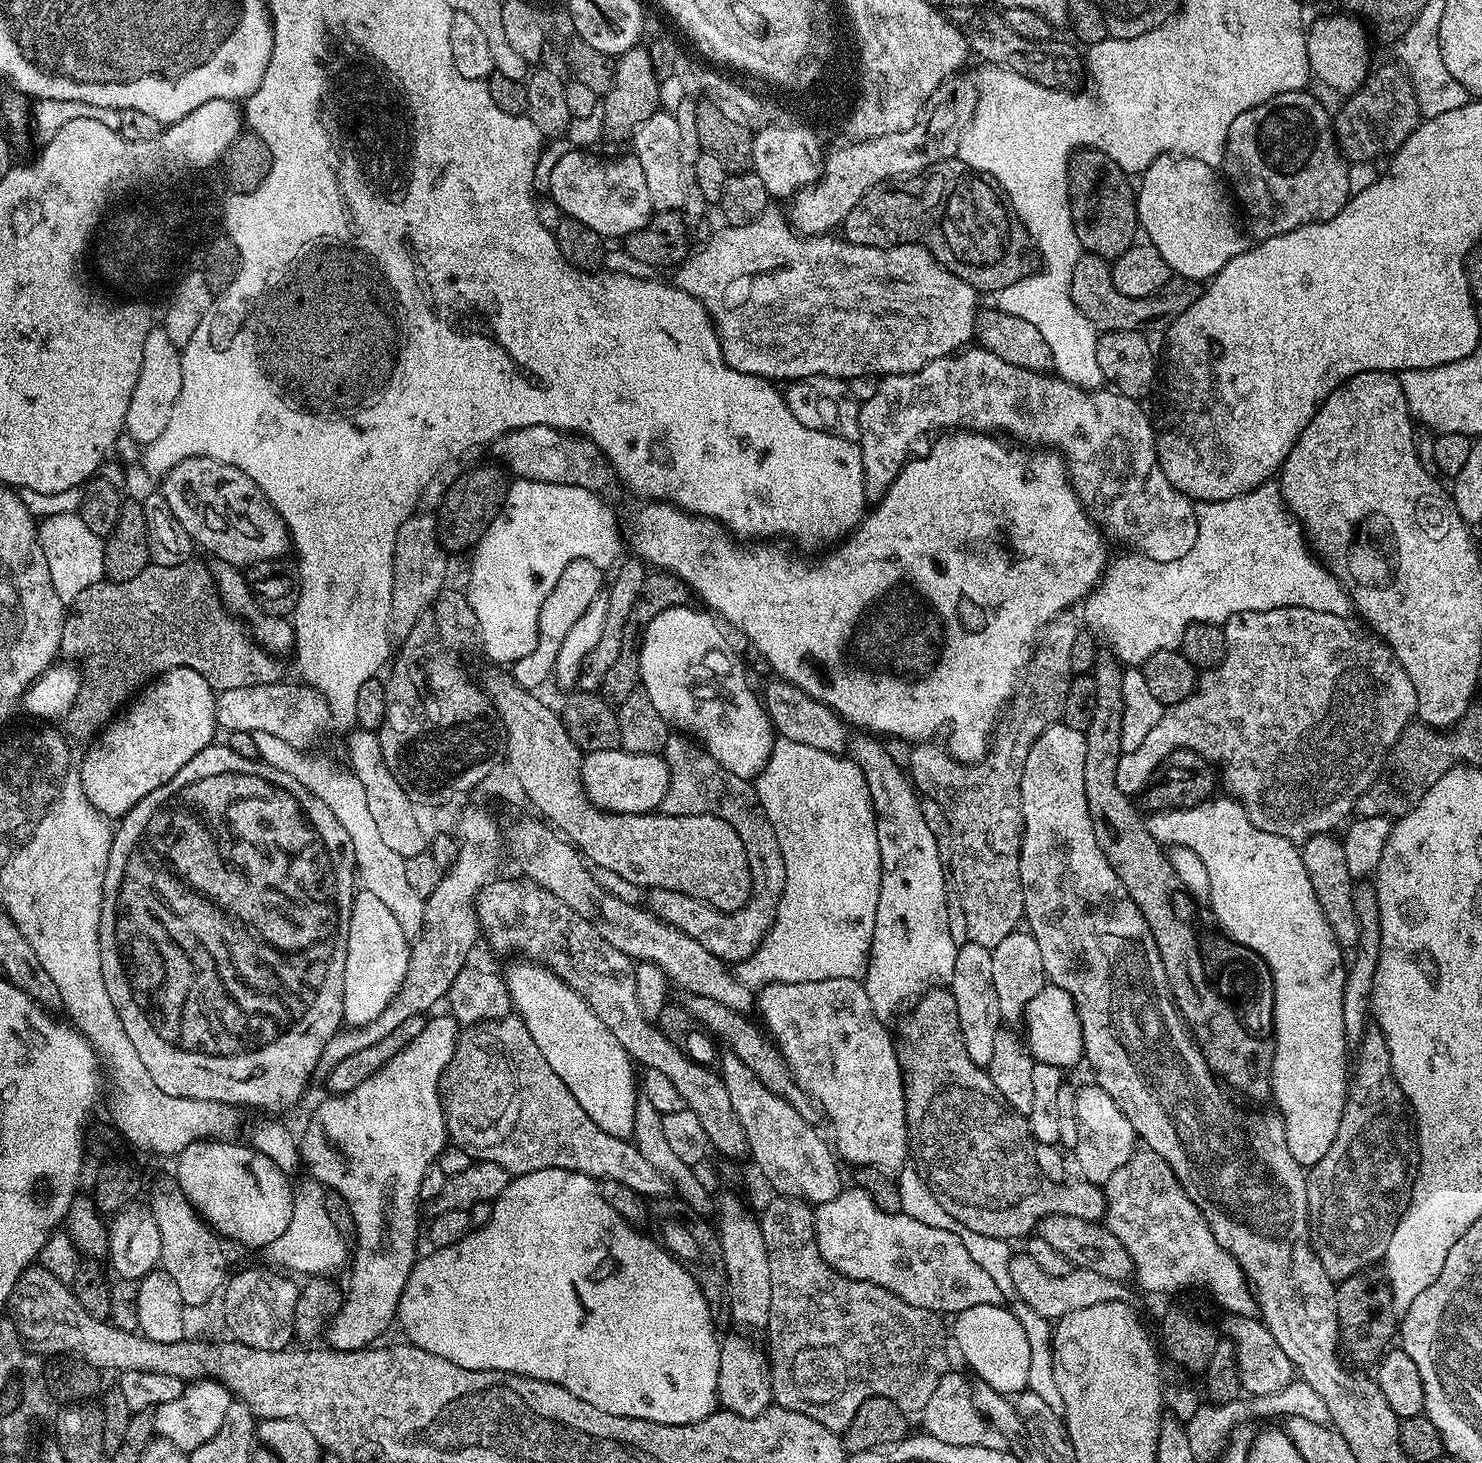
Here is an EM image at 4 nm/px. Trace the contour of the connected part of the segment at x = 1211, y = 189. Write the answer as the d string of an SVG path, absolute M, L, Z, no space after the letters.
M1165 154L1154 158L1154 162L1150 162L1150 166L1139 177L1140 188L1138 184L1135 189L1139 227L1143 235L1144 232L1148 235L1145 236L1147 243L1153 244L1158 254L1166 258L1166 266L1170 266L1177 277L1197 282L1211 281L1222 270L1222 266L1226 266L1226 262L1238 258L1238 254L1250 247L1249 237L1244 237L1236 225L1236 216L1232 213L1233 201L1224 197L1216 175L1217 169L1211 168L1206 162L1198 162L1198 158Z

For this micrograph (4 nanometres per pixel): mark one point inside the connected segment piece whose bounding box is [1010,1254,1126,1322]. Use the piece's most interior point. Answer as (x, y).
(1052, 1296)

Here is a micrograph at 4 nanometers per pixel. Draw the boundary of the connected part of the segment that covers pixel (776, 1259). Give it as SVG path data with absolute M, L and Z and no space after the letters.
M783 1194L777 1195L764 1208L764 1213L759 1213L762 1238L766 1242L766 1254L770 1258L770 1318L766 1335L768 1335L768 1348L766 1347L766 1359L770 1365L770 1379L772 1382L772 1399L775 1407L794 1410L798 1414L806 1414L814 1418L814 1422L820 1422L822 1426L832 1432L842 1434L850 1426L854 1414L858 1414L858 1406L866 1402L871 1396L890 1398L900 1407L904 1413L923 1413L926 1402L930 1402L930 1394L934 1394L934 1386L950 1371L948 1364L948 1344L950 1348L950 1336L943 1324L941 1313L922 1310L922 1306L910 1306L910 1302L902 1302L890 1290L882 1286L874 1286L870 1282L851 1280L842 1274L838 1274L820 1257L820 1251L816 1245L816 1229L812 1226L813 1209L805 1201L797 1200Z

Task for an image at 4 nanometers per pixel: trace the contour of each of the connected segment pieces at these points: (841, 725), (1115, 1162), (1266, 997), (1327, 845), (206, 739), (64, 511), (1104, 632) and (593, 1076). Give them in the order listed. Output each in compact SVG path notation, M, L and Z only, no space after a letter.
M772 678L762 691L764 713L772 723L777 737L790 742L802 742L802 746L814 746L814 750L826 750L835 756L841 755L849 747L849 729L836 712L822 702L818 702L789 684L787 680Z
M1095 1082L1079 1085L1076 1088L1076 1125L1078 1142L1074 1149L1076 1164L1080 1167L1079 1175L1090 1184L1103 1185L1132 1156L1138 1144L1134 1126L1128 1120L1128 1113L1102 1090Z
M1208 932L1200 936L1200 957L1206 978L1212 983L1212 989L1232 1007L1238 1022L1242 1022L1245 1030L1257 1040L1267 1040L1273 1035L1272 1027L1274 1026L1274 986L1270 970L1257 949L1242 946L1242 942L1233 940L1227 934L1219 935L1215 936L1214 933Z
M1322 832L1314 834L1309 840L1303 841L1299 845L1302 866L1306 866L1306 874L1310 874L1310 886L1314 886L1314 894L1318 898L1318 906L1322 906L1322 914L1326 914L1326 922L1330 930L1334 930L1334 938L1340 943L1341 949L1355 949L1359 941L1358 913L1355 910L1353 900L1354 877L1350 874L1350 866L1346 866L1346 854L1343 843L1339 839L1335 840L1332 832Z
M175 668L151 681L139 693L138 698L133 699L112 723L89 743L93 744L89 746L88 753L80 764L78 775L90 806L94 806L94 810L98 810L103 816L123 818L135 804L146 798L146 794L170 782L170 778L174 778L174 774L178 774L178 770L182 770L182 766L186 766L186 762L190 762L194 754L213 743L212 735L218 732L216 698L217 693L210 686L210 682L206 682L206 678L198 674L198 670Z
M71 488L62 491L60 494L46 495L37 492L24 492L22 499L24 504L37 518L48 516L45 520L41 519L38 524L38 535L42 554L46 554L46 567L50 570L50 582L54 582L54 590L60 600L72 602L82 592L88 584L100 574L100 561L104 559L104 540L94 530L89 530L86 522L76 513L81 502L82 490L80 488Z
M1265 482L1259 484L1258 487L1246 494L1214 502L1214 506L1216 506L1216 532L1212 532L1212 560L1210 560L1210 552L1208 552L1208 554L1204 554L1204 558L1208 558L1208 560L1198 560L1200 564L1196 564L1194 568L1190 568L1190 564L1188 564L1188 568L1178 568L1180 572L1172 572L1170 574L1170 572L1162 572L1162 568L1158 568L1158 562L1146 559L1139 554L1124 554L1128 556L1120 556L1117 560L1115 557L1109 563L1104 570L1104 575L1100 577L1099 584L1093 588L1089 596L1084 597L1082 601L1082 609L1084 608L1084 620L1082 616L1083 627L1091 632L1097 641L1103 642L1105 640L1108 643L1107 651L1115 656L1121 665L1142 666L1146 662L1146 658L1150 658L1150 654L1158 654L1158 650L1179 649L1182 634L1192 624L1223 625L1224 621L1230 619L1234 614L1253 612L1254 610L1274 610L1275 608L1322 610L1322 614L1338 614L1339 616L1348 616L1353 611L1352 601L1348 599L1348 591L1344 589L1339 578L1333 572L1329 572L1314 555L1304 535L1304 529L1300 521L1284 505L1279 483Z
M535 962L512 964L503 973L510 990L512 1007L524 1021L530 1038L542 1050L542 1058L550 1062L550 1070L566 1082L566 1086L578 1098L578 1106L606 1130L606 1134L621 1138L631 1137L634 1130L634 1114L638 1099L638 1076L632 1073L633 1061L628 1051L606 1030L602 1018L590 1010L586 998L578 994L562 978Z

